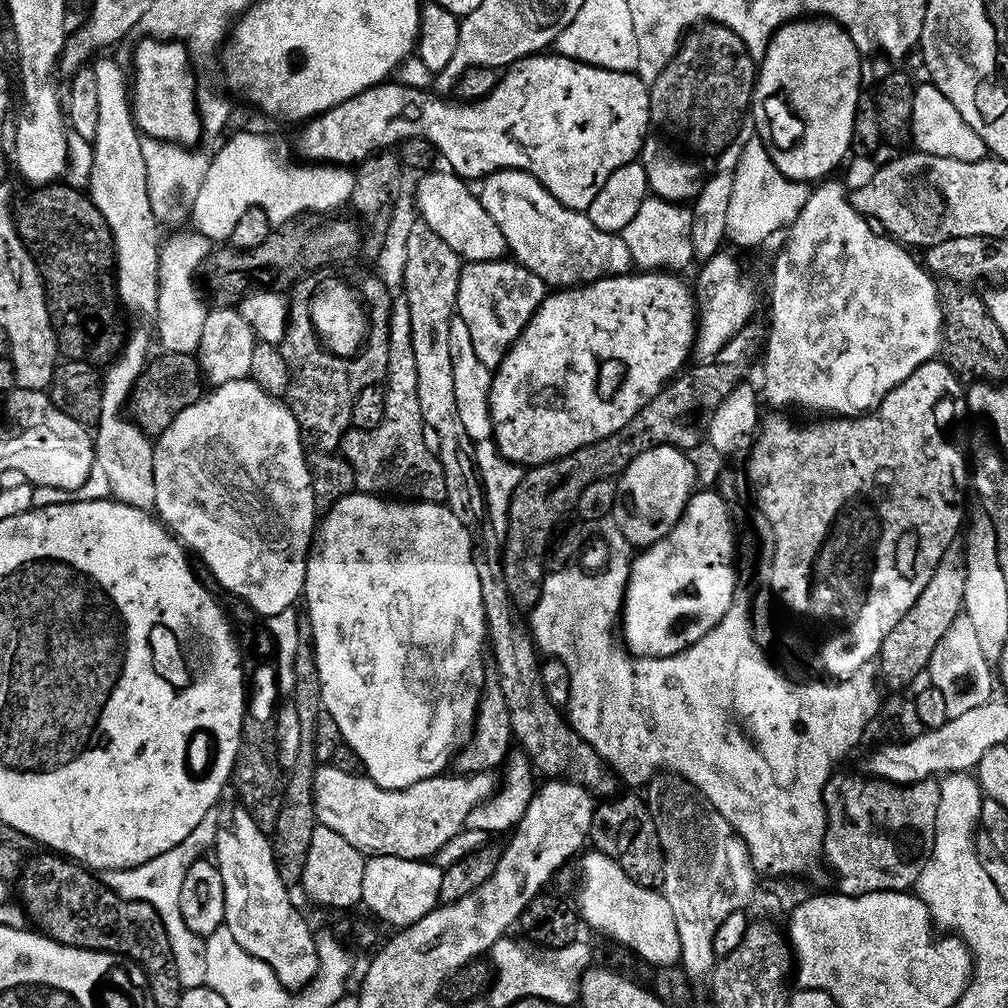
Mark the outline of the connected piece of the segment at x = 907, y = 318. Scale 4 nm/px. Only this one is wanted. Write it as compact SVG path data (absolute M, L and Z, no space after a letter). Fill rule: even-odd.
M821 183L817 192L813 191L809 195L802 214L790 229L790 235L792 237L781 250L780 257L776 260L776 269L772 272L772 333L766 336L768 365L764 368L768 375L768 400L776 408L805 408L808 412L829 412L829 417L832 418L863 418L875 413L895 388L901 388L919 368L933 363L941 355L946 343L941 289L936 289L937 281L925 271L921 261L919 264L912 257L915 255L905 245L897 244L887 235L881 234L860 215L860 211L852 204L847 187L827 188ZM828 192L836 192L836 208L828 208Z

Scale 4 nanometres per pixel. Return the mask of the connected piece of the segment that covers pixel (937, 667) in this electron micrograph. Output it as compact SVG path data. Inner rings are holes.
M960 615L951 626L945 638L938 644L929 664L928 678L931 685L940 690L946 701L946 710L949 719L962 717L979 706L991 703L992 692L996 687L996 678L993 667L985 660L982 650L979 649L977 639L973 638L973 627L969 618Z

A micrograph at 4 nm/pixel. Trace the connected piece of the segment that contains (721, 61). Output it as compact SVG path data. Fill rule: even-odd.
M705 23L685 35L675 58L651 85L652 124L660 127L670 139L685 144L690 151L700 156L719 158L732 144L737 143L737 136L748 120L748 107L754 104L757 79L757 61L748 53L742 38L722 24Z

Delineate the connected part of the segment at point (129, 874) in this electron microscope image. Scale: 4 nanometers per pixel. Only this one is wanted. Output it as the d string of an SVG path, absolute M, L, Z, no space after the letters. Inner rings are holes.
M216 814L207 816L202 822L202 826L198 826L198 830L194 830L194 834L190 834L190 838L186 838L186 842L182 842L174 850L170 850L137 868L127 868L121 872L106 872L102 876L108 891L114 893L115 896L120 897L125 902L147 905L156 913L160 923L168 931L168 941L172 947L170 960L174 965L176 979L179 980L180 987L184 990L193 987L194 981L192 981L188 969L195 962L197 965L197 958L203 957L205 943L201 937L192 933L190 928L186 926L186 920L182 918L182 906L180 905L182 882L185 875L190 874L190 868L194 867L200 860L205 859L215 849L216 838L222 831L218 817L219 815ZM136 888L144 889L139 892ZM184 955L188 955L188 957L184 957ZM192 955L196 955L196 960Z

